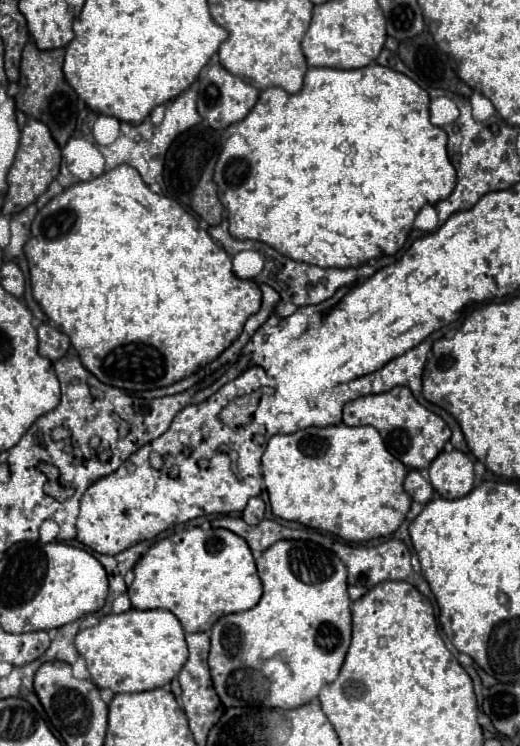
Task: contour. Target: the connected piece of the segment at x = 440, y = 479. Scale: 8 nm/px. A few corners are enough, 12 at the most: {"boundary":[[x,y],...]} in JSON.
{"boundary":[[441,452],[429,480],[443,498],[473,490],[473,462],[465,452]]}

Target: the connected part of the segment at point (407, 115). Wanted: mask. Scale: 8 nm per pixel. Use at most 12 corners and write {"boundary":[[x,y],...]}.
{"boundary":[[309,68],[215,166],[229,232],[393,256],[455,188],[411,78]]}

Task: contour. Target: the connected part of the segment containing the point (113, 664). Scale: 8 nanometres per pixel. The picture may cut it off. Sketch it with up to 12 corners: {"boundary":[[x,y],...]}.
{"boundary":[[169,610],[107,614],[75,636],[97,688],[145,692],[187,660]]}

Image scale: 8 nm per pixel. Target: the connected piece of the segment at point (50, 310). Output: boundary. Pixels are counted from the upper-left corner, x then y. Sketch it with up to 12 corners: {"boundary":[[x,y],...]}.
{"boundary":[[133,166],[35,216],[33,298],[121,390],[215,360],[261,306]]}

